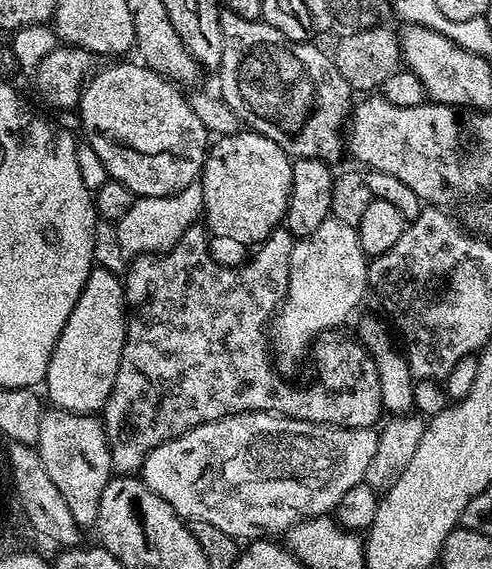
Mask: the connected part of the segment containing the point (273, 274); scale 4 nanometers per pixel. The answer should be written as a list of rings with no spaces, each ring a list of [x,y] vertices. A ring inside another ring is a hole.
[[[204,223],[192,224],[174,248],[169,248],[166,252],[136,257],[123,277],[125,302],[132,309],[127,323],[128,332],[133,335],[133,444],[131,446],[129,444],[111,444],[109,453],[117,454],[116,458],[113,459],[113,469],[116,473],[136,473],[147,458],[147,454],[151,450],[155,450],[155,446],[173,440],[177,436],[182,436],[184,432],[200,424],[215,422],[225,416],[234,416],[244,412],[271,412],[279,416],[290,416],[293,420],[303,419],[312,420],[314,424],[332,424],[335,428],[373,428],[382,419],[383,409],[381,407],[381,391],[379,390],[379,370],[375,370],[375,362],[369,356],[368,350],[361,345],[360,339],[354,338],[352,335],[349,337],[345,330],[322,332],[313,341],[311,345],[311,361],[313,360],[313,368],[317,371],[317,381],[314,384],[309,384],[306,388],[300,388],[297,384],[288,384],[273,369],[275,360],[271,355],[271,336],[267,329],[275,316],[273,300],[277,300],[276,302],[284,301],[285,291],[289,288],[289,263],[291,262],[291,254],[295,243],[295,238],[291,233],[284,227],[278,226],[266,240],[262,240],[260,244],[256,245],[254,252],[257,253],[242,268],[228,268],[227,265],[220,264],[209,253],[209,240],[211,241],[211,236]]]

